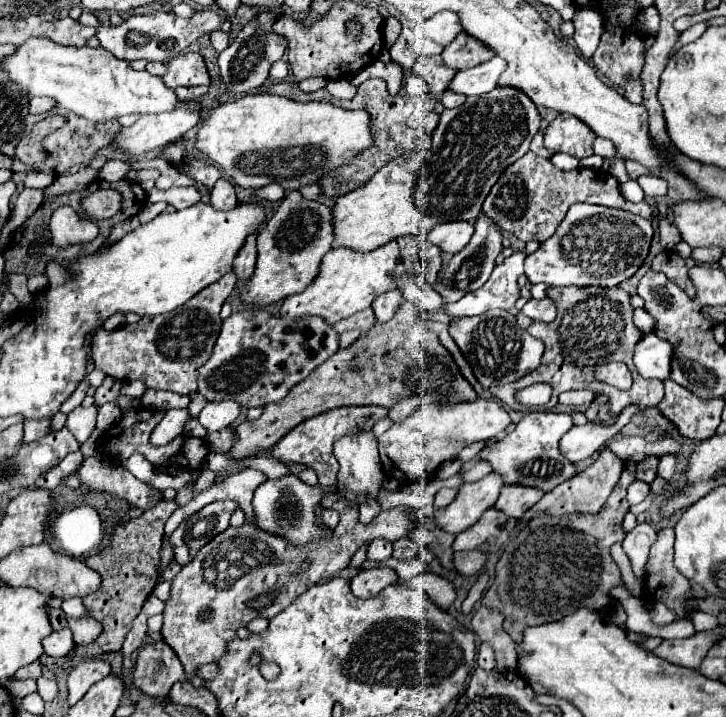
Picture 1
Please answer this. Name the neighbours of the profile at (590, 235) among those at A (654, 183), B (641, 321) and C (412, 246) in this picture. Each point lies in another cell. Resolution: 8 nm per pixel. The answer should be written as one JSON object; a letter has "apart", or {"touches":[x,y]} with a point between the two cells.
{"A":"apart","B":"apart","C":"apart"}

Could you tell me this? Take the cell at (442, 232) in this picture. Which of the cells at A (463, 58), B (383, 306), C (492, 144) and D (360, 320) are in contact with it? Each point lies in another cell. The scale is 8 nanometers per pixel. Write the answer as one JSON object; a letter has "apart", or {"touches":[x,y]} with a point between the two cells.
{"A":"apart","B":"apart","C":{"touches":[449,221]},"D":"apart"}

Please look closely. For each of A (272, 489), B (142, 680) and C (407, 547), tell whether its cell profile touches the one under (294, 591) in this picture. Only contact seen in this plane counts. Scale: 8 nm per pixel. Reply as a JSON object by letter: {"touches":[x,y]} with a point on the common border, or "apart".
{"A":{"touches":[290,538]},"B":{"touches":[176,654]},"C":{"touches":[401,537]}}

